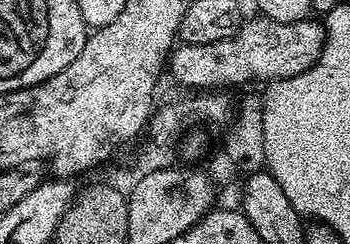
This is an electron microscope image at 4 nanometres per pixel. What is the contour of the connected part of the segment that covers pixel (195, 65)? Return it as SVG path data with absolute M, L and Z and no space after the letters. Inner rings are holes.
M264 17L250 18L231 37L211 41L207 45L181 43L174 46L167 71L177 83L189 89L225 89L249 83L252 79L286 79L303 73L321 55L325 47L325 28L320 22L312 23L306 17L300 23L280 23Z

